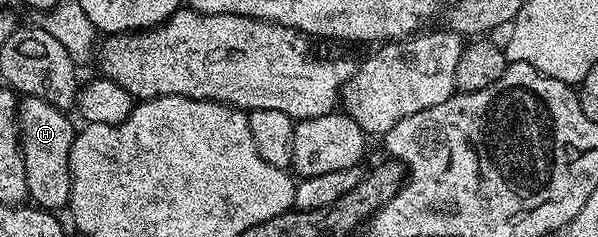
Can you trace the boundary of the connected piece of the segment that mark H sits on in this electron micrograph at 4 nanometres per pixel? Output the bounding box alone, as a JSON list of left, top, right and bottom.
[17,97,77,212]

